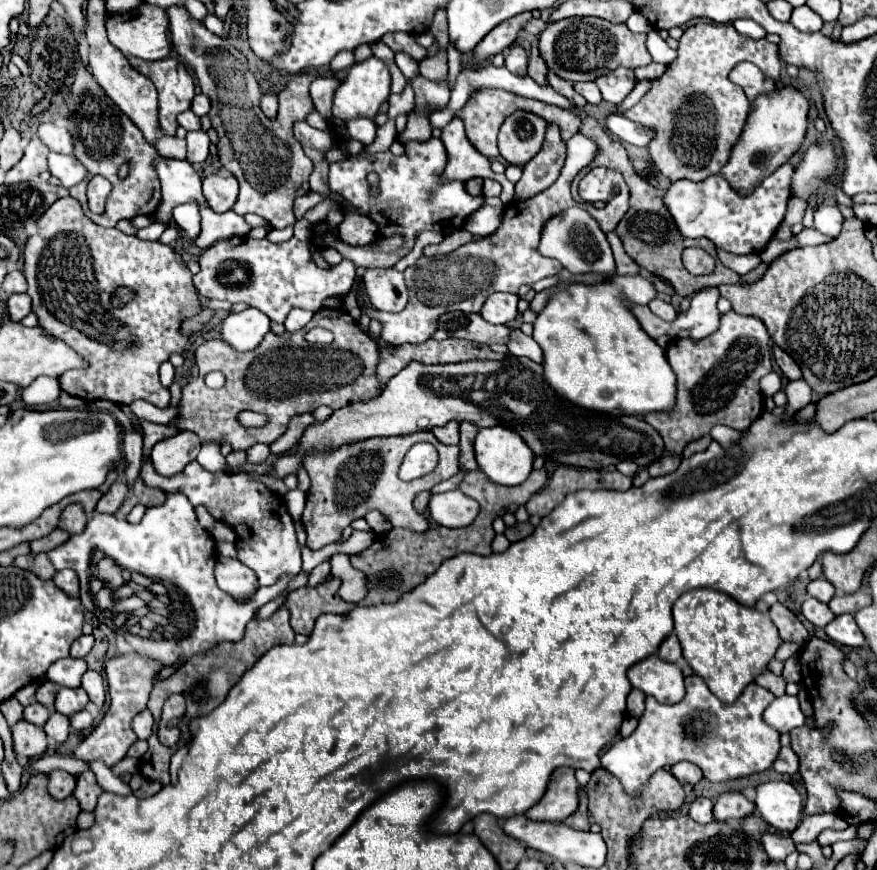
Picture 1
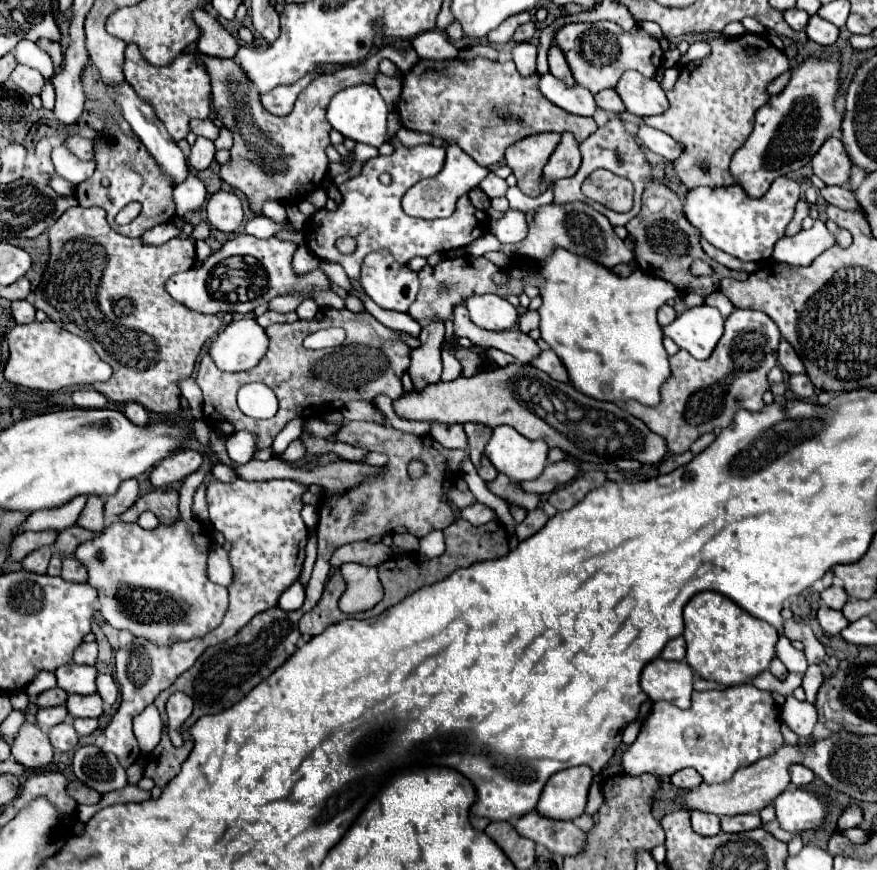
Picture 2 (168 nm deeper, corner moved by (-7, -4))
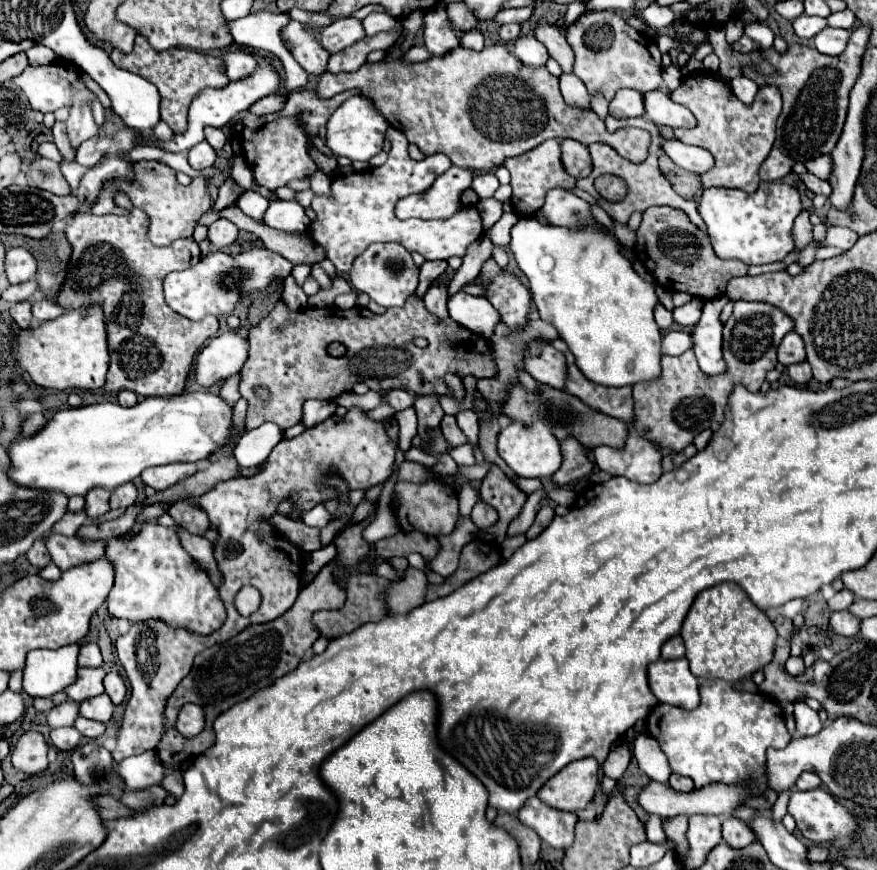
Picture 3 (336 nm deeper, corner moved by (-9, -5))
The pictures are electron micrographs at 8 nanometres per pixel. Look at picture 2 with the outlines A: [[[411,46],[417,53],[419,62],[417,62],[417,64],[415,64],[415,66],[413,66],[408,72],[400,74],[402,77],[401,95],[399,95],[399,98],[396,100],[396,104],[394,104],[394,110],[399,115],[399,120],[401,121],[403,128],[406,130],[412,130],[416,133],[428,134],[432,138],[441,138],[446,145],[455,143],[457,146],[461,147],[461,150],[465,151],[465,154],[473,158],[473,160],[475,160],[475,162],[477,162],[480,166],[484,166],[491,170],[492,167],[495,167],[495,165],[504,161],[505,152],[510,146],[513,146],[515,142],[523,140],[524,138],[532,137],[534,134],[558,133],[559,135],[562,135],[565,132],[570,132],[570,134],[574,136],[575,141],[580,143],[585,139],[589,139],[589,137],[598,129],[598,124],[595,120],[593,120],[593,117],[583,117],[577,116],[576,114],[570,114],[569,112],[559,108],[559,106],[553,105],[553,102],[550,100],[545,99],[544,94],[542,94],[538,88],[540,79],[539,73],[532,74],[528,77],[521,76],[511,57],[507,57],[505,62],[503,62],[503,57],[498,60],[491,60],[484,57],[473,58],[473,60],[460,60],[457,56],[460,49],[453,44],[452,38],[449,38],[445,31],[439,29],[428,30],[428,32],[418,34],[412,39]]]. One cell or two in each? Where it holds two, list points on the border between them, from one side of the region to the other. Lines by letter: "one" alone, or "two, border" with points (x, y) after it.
A: two, border (457, 58), (439, 60), (419, 59)

